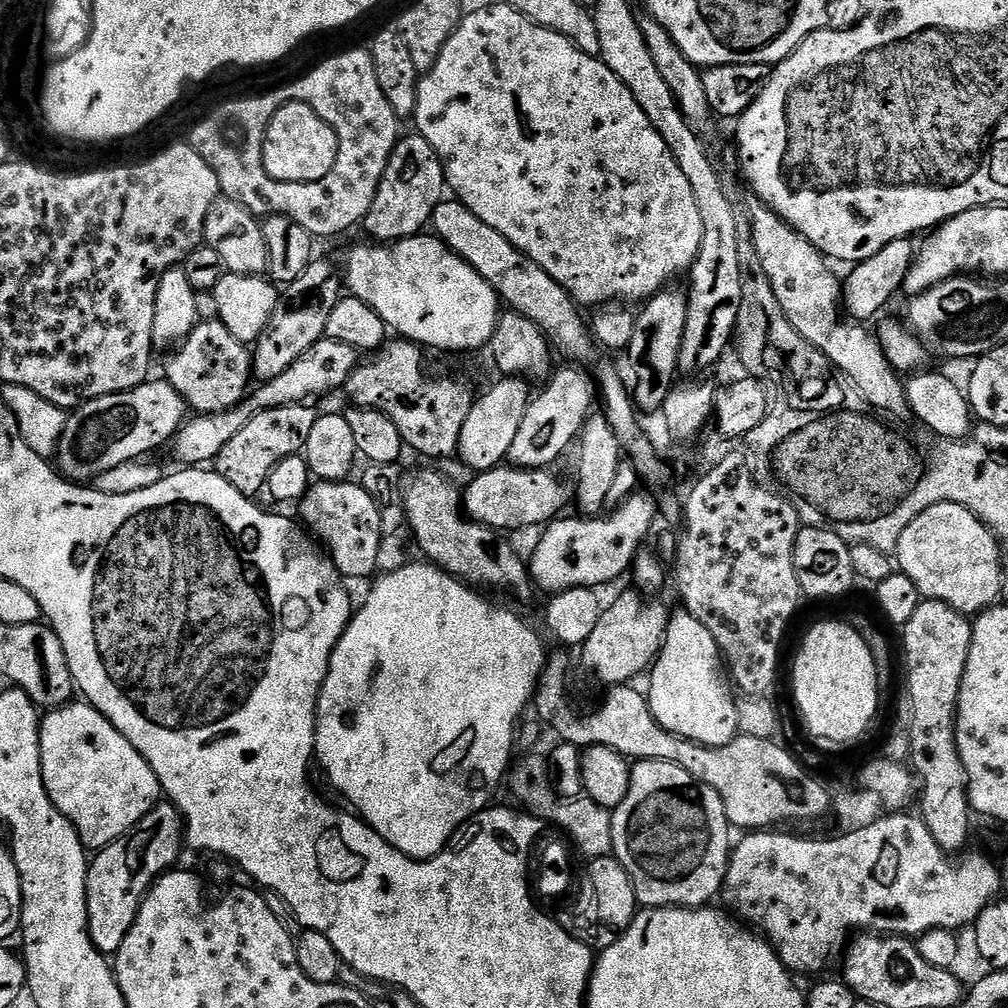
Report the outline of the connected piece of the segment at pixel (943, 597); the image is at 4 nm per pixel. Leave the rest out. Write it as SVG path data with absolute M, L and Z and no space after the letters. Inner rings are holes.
M935 504L930 506L930 510L915 516L910 526L902 530L894 560L899 571L904 572L906 578L914 582L914 586L918 586L923 599L946 602L946 606L972 618L999 601L996 599L1004 584L1004 564L1000 561L1000 548L996 543L998 540L992 529L981 522L969 508L963 508L960 504Z

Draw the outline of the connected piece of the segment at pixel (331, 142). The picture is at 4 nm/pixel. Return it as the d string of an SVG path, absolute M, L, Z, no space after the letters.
M288 102L274 116L268 138L260 138L256 146L258 162L262 158L264 166L274 176L286 180L326 178L326 174L330 176L340 164L336 132L338 128L330 120L326 120L314 106L308 106L304 102Z

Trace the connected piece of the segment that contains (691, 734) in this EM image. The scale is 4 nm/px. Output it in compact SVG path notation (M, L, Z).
M683 610L677 612L677 616L675 613L668 621L664 646L660 649L660 655L656 657L656 663L650 669L652 681L649 682L648 688L646 687L648 705L658 723L668 732L682 737L683 740L705 744L707 748L726 746L726 742L730 742L738 735L740 719L736 713L737 697L732 696L733 689L722 671L722 657L718 650L718 642L714 642L710 630L706 630L706 626L698 622L698 618Z

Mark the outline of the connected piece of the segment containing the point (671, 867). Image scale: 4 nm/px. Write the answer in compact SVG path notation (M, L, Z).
M638 760L632 764L630 790L612 814L612 855L630 874L636 902L645 908L702 908L721 895L730 859L730 825L722 802L711 791L702 790L682 766L661 760Z

